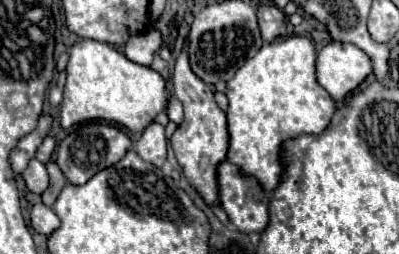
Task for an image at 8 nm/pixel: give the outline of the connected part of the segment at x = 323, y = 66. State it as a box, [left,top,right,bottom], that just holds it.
[317,41,371,103]

